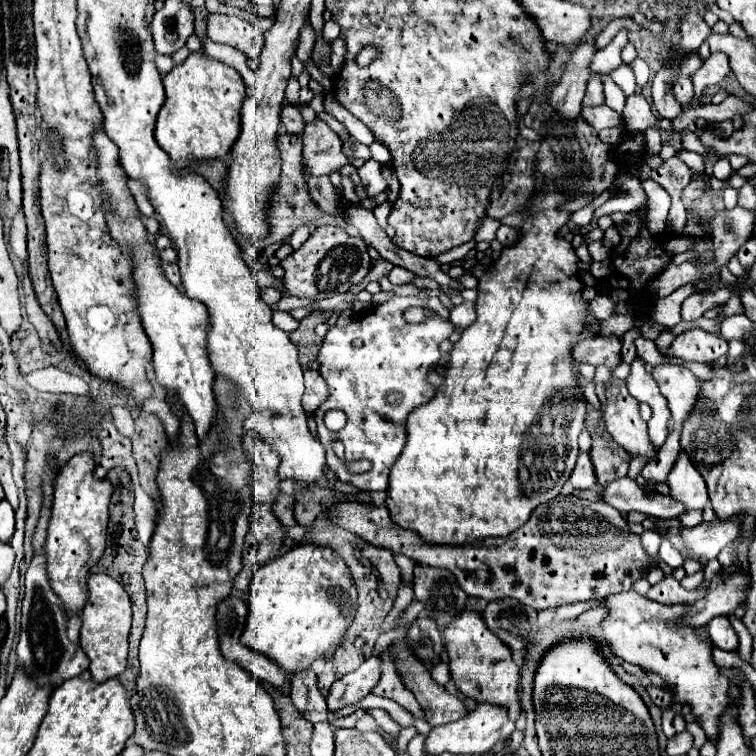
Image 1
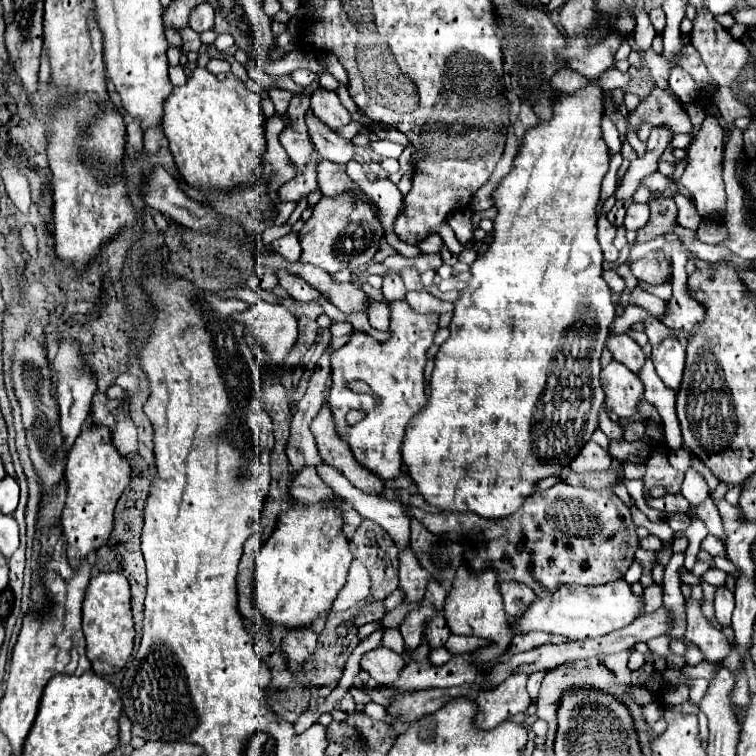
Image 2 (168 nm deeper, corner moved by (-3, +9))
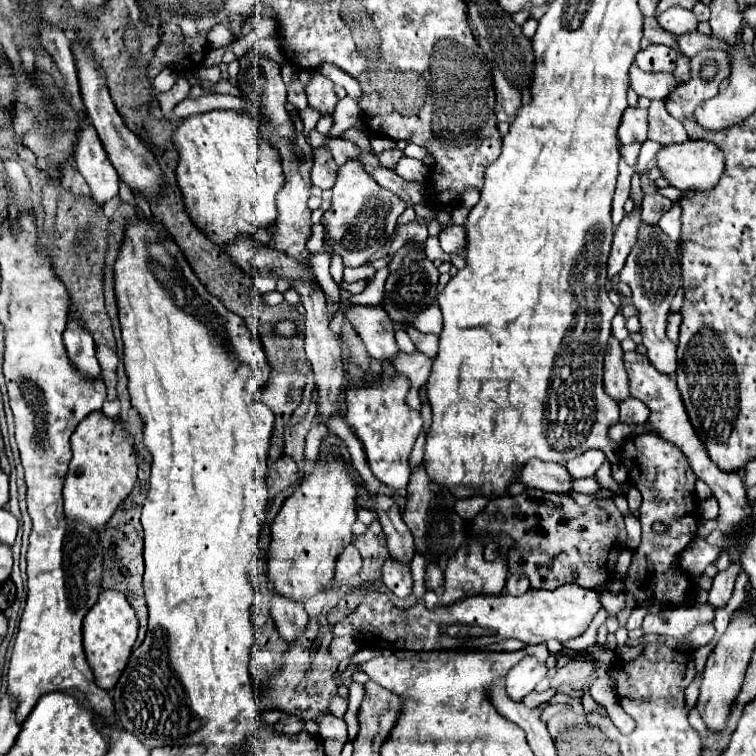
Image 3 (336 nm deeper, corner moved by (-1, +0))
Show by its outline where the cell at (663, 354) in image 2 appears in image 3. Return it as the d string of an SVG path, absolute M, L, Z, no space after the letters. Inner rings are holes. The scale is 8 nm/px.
M641 221L637 243L633 251L627 257L627 263L623 271L619 273L619 279L631 287L633 305L639 311L641 321L641 335L643 345L647 349L647 357L657 367L657 371L665 375L675 375L677 369L677 355L675 355L675 343L667 339L665 327L667 327L667 315L671 301L681 287L681 263L677 257L677 245L661 231L659 225L647 225Z

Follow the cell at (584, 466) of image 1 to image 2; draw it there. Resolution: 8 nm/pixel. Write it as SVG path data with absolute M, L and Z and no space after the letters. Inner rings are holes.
M589 440L587 446L583 446L583 450L577 454L577 458L569 464L569 468L575 472L609 470L611 468L611 456L599 444Z

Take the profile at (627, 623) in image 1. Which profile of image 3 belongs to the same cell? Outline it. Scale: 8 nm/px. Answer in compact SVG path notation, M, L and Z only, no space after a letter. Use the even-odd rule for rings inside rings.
M575 583L561 585L553 591L531 589L525 595L473 595L451 607L427 609L423 601L411 609L399 609L391 605L385 593L367 593L361 605L343 619L349 633L363 645L371 643L383 649L455 649L455 647L487 647L503 639L519 639L527 645L555 641L567 641L579 637L601 609L595 589L585 589Z

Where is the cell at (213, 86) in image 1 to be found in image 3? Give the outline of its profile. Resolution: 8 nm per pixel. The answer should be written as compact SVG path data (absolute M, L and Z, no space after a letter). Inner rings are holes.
M209 111L183 119L175 131L179 149L177 183L191 221L217 245L229 245L241 235L257 239L277 217L275 195L285 185L281 159L259 137L257 123L247 113Z

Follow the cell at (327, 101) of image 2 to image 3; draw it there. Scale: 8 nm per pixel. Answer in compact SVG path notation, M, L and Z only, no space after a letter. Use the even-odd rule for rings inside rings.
M309 69L309 85L307 85L307 97L309 103L319 109L321 113L331 113L337 103L337 95L333 91L333 83L319 71L319 69Z

